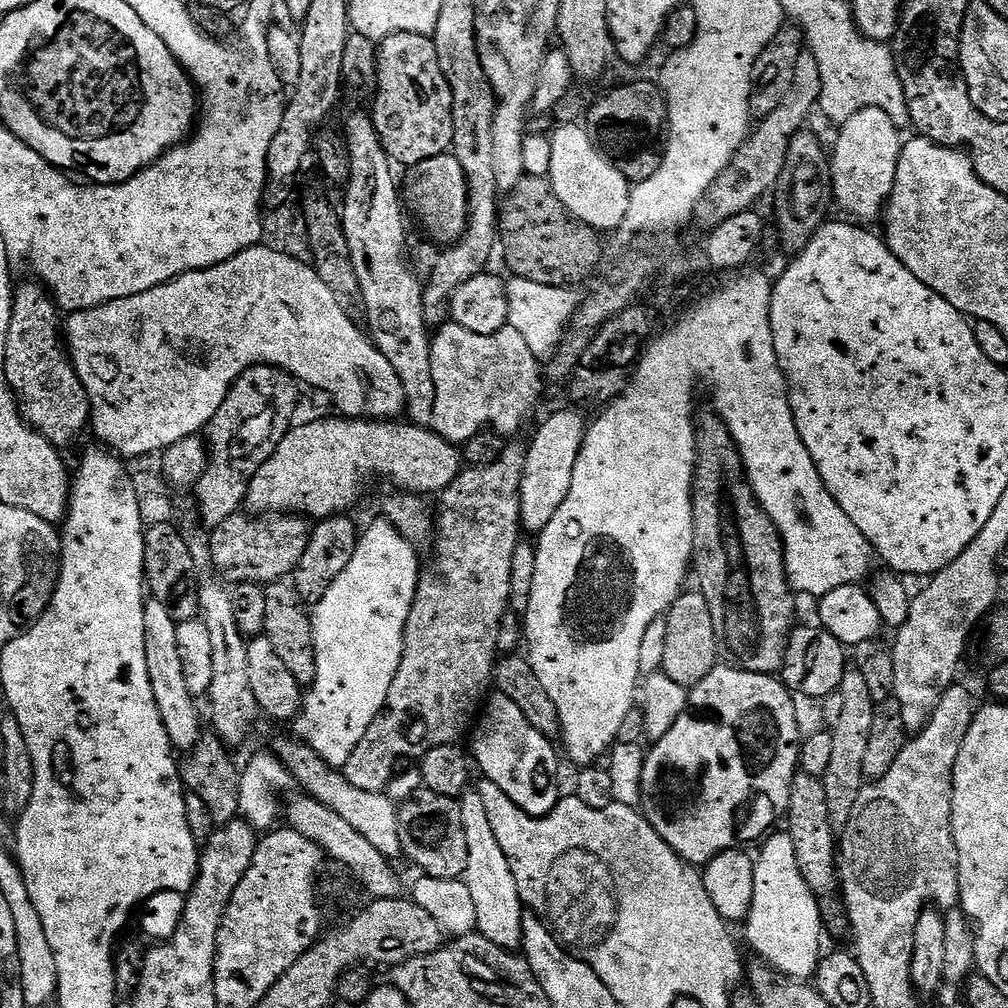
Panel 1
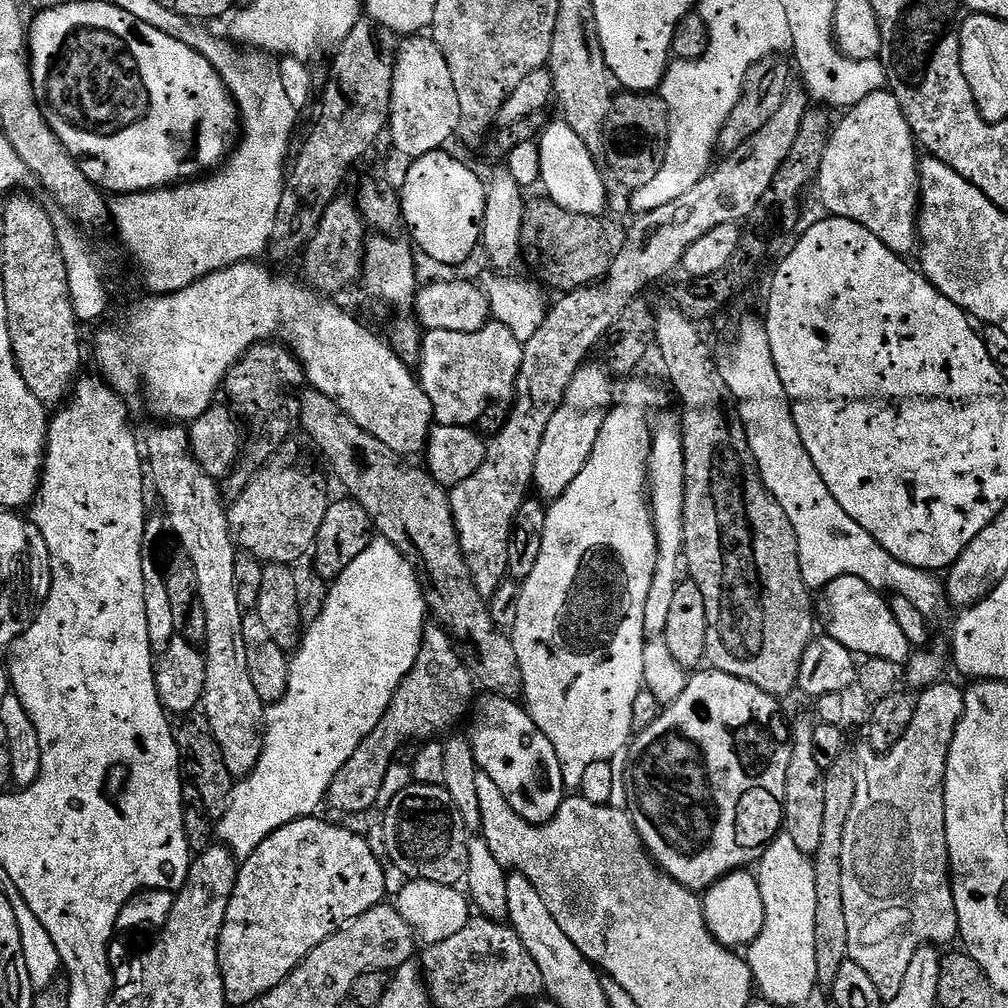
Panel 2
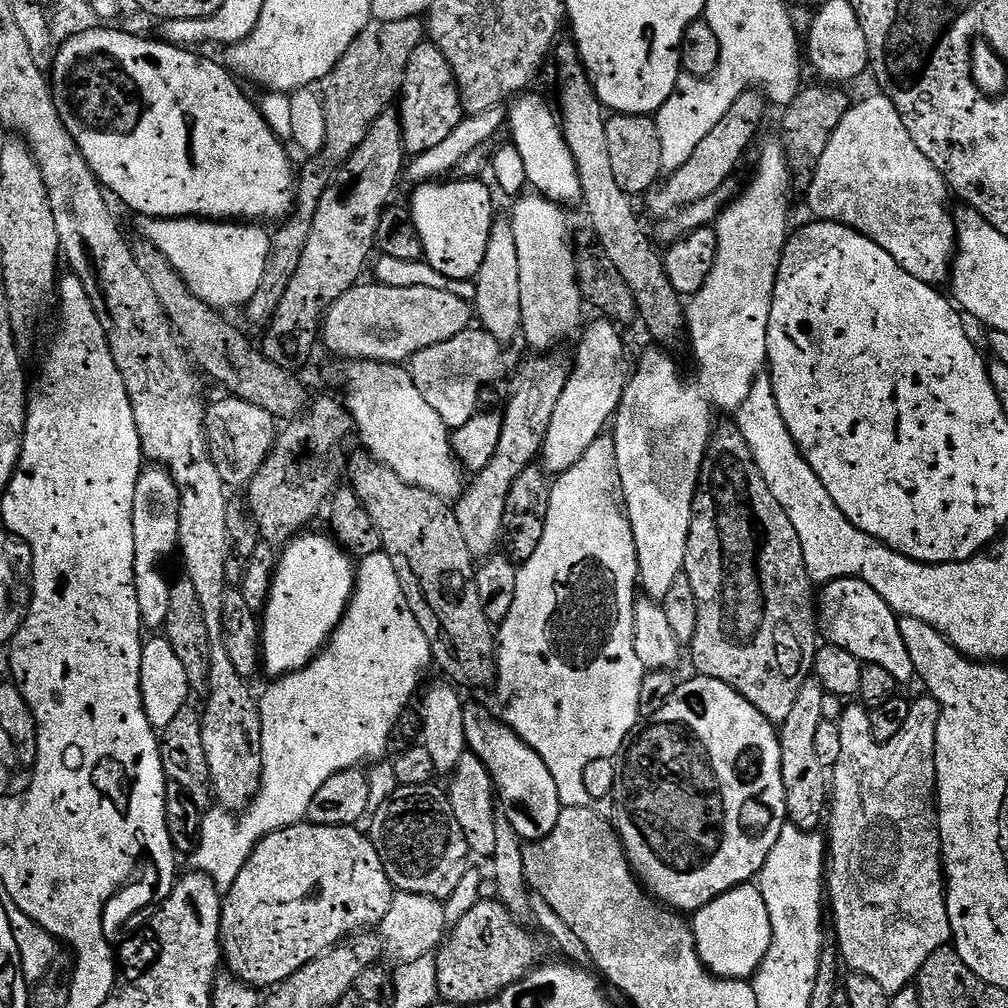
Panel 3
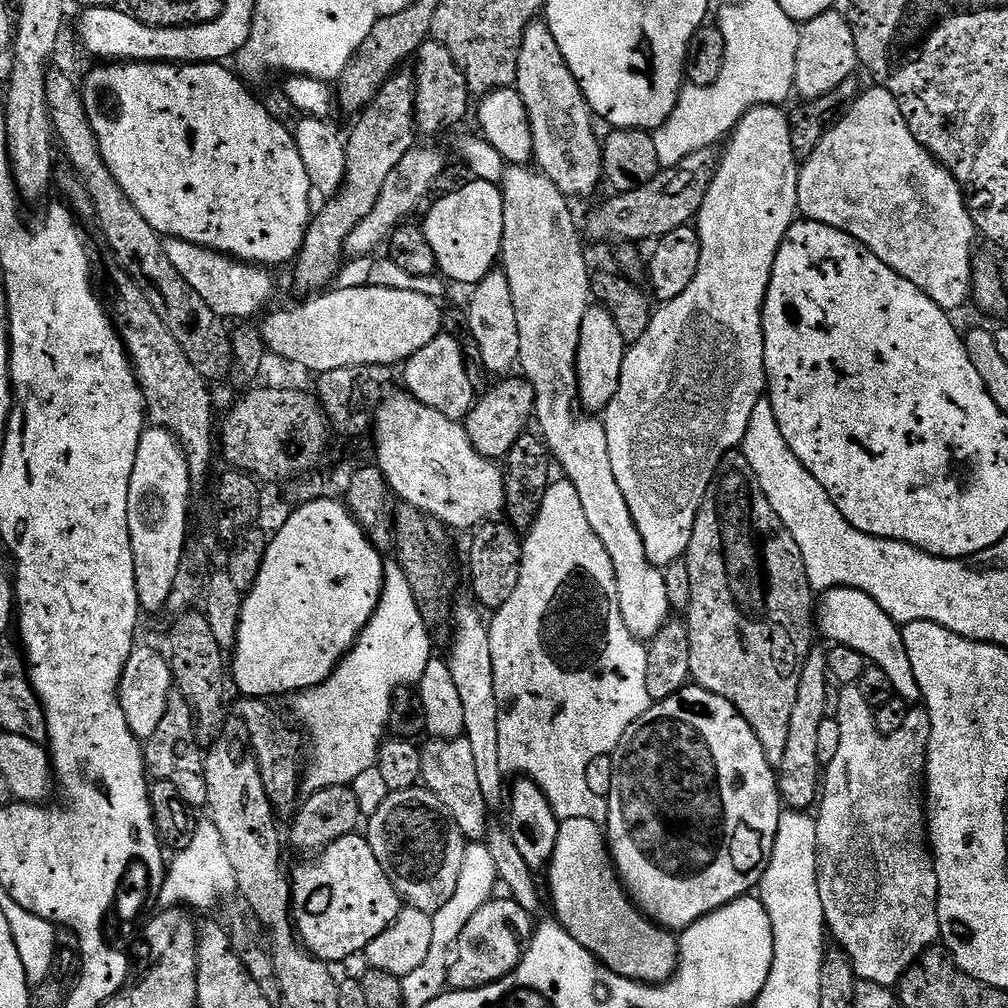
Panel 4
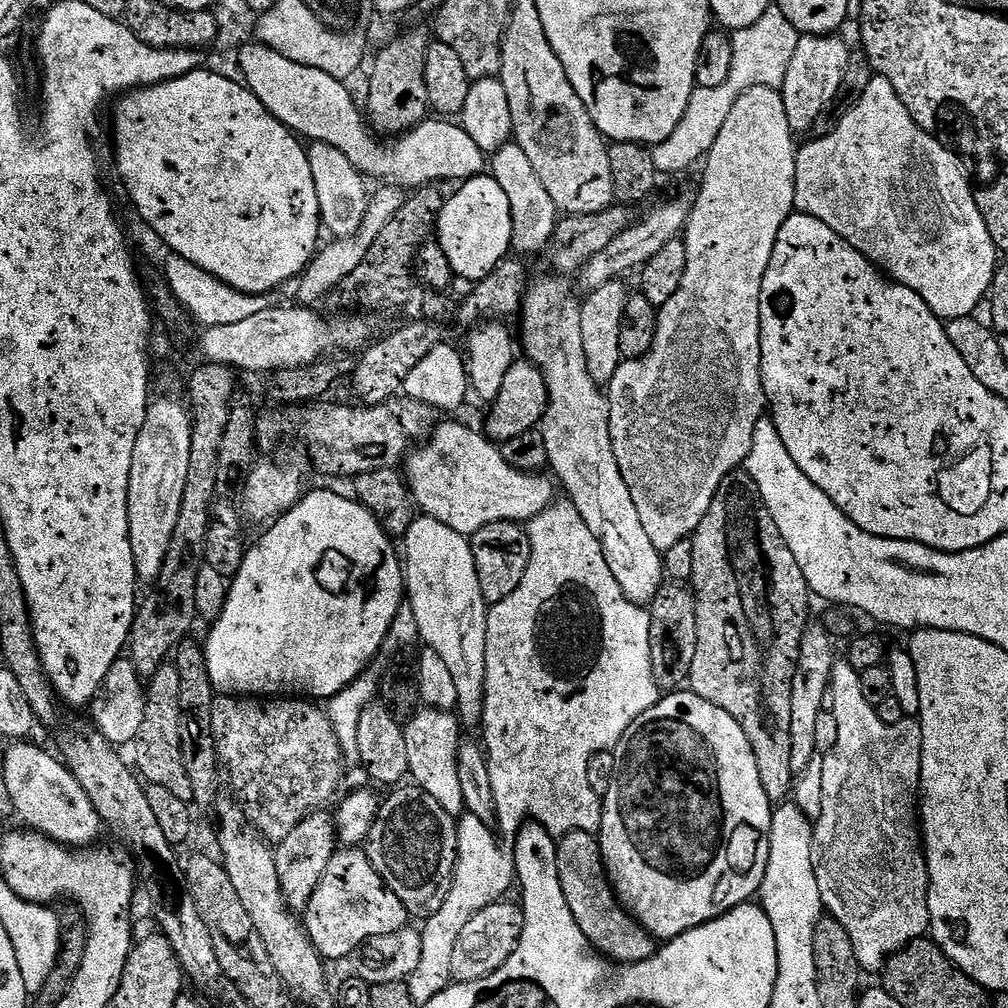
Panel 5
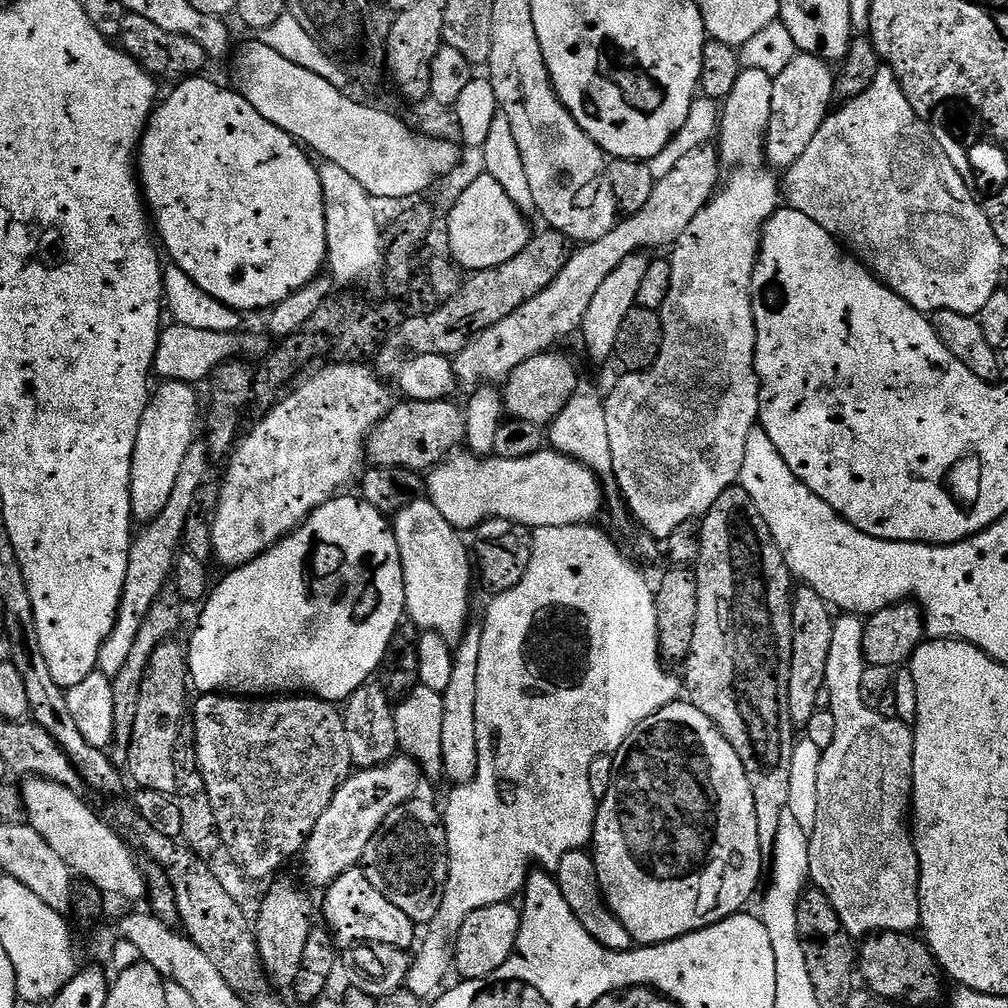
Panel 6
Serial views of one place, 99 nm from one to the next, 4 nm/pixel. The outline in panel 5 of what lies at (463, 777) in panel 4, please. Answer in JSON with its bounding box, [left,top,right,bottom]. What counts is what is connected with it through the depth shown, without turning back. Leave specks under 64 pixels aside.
[404,707,466,818]

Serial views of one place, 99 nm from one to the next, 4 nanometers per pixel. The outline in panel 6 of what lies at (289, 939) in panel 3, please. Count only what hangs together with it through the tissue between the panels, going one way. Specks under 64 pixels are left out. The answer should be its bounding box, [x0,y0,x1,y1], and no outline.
[323,866,418,950]

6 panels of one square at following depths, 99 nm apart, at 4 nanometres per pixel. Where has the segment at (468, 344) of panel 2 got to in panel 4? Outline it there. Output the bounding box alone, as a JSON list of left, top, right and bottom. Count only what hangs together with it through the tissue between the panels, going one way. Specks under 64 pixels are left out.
[403,334,477,421]

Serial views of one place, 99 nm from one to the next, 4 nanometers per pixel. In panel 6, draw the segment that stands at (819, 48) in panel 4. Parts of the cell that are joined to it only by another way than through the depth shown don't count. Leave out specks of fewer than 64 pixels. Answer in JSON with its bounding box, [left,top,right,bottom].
[766,54,836,170]

